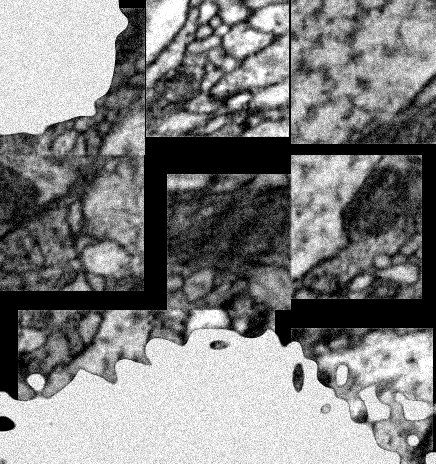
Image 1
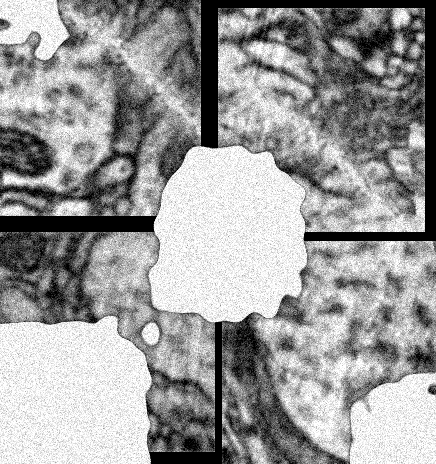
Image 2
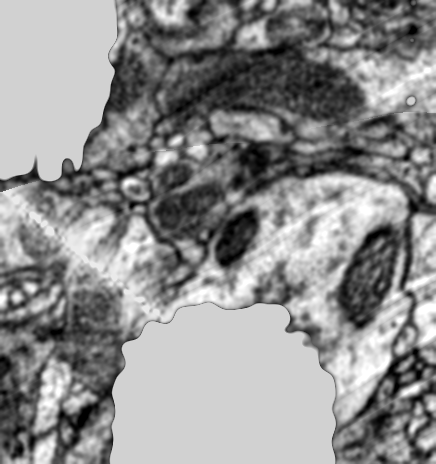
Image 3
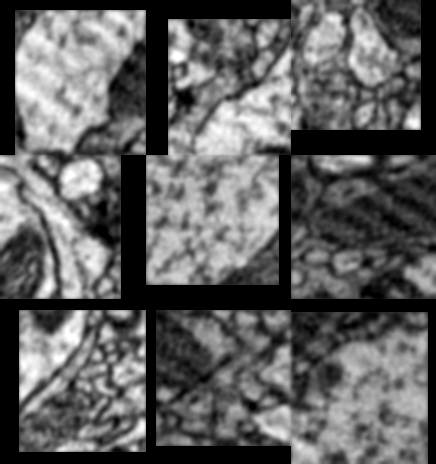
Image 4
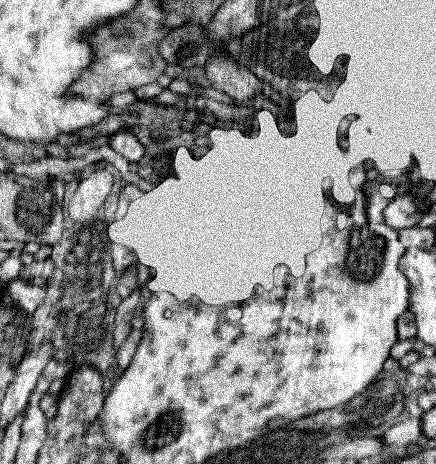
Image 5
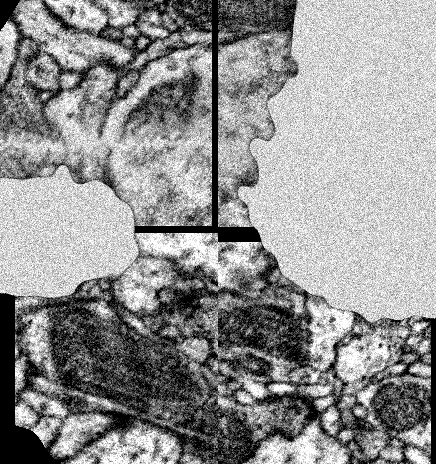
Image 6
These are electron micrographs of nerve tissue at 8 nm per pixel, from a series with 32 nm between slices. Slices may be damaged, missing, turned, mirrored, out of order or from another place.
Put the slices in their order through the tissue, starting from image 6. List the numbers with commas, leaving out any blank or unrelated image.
6, 4, 1, 3, 5, 2

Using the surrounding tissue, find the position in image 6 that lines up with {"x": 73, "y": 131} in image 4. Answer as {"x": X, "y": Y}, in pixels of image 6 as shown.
{"x": 304, "y": 441}

